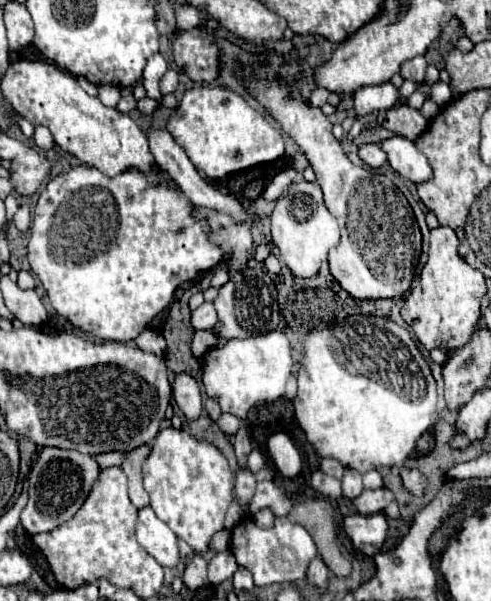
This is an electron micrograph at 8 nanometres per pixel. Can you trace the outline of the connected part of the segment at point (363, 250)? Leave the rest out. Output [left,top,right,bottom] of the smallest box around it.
[250,81,422,299]

